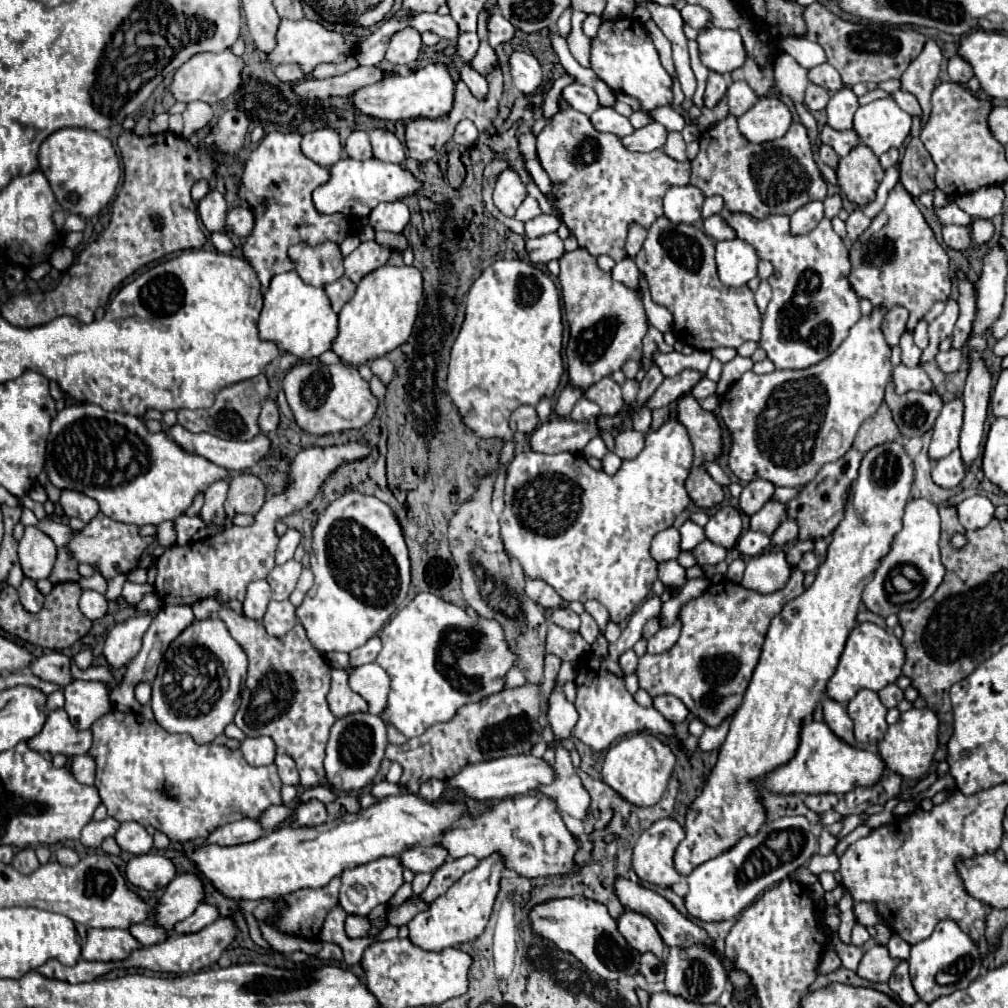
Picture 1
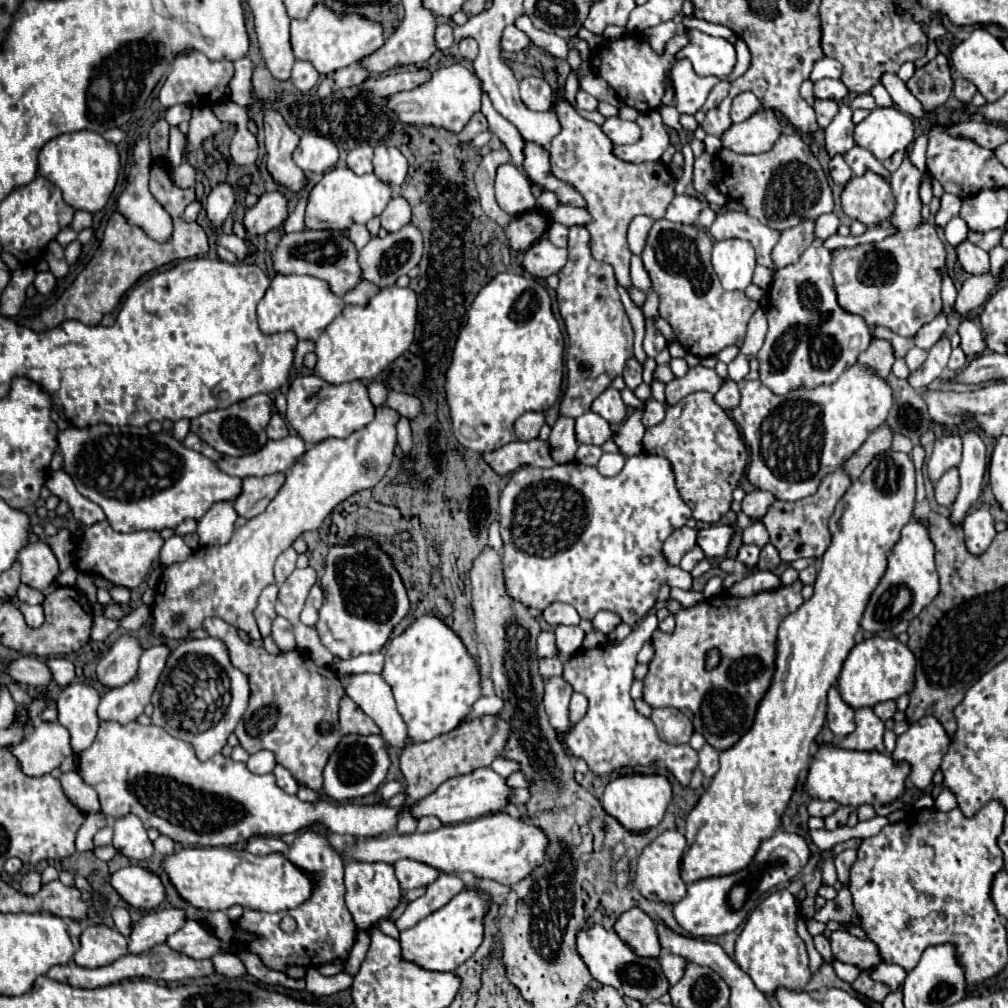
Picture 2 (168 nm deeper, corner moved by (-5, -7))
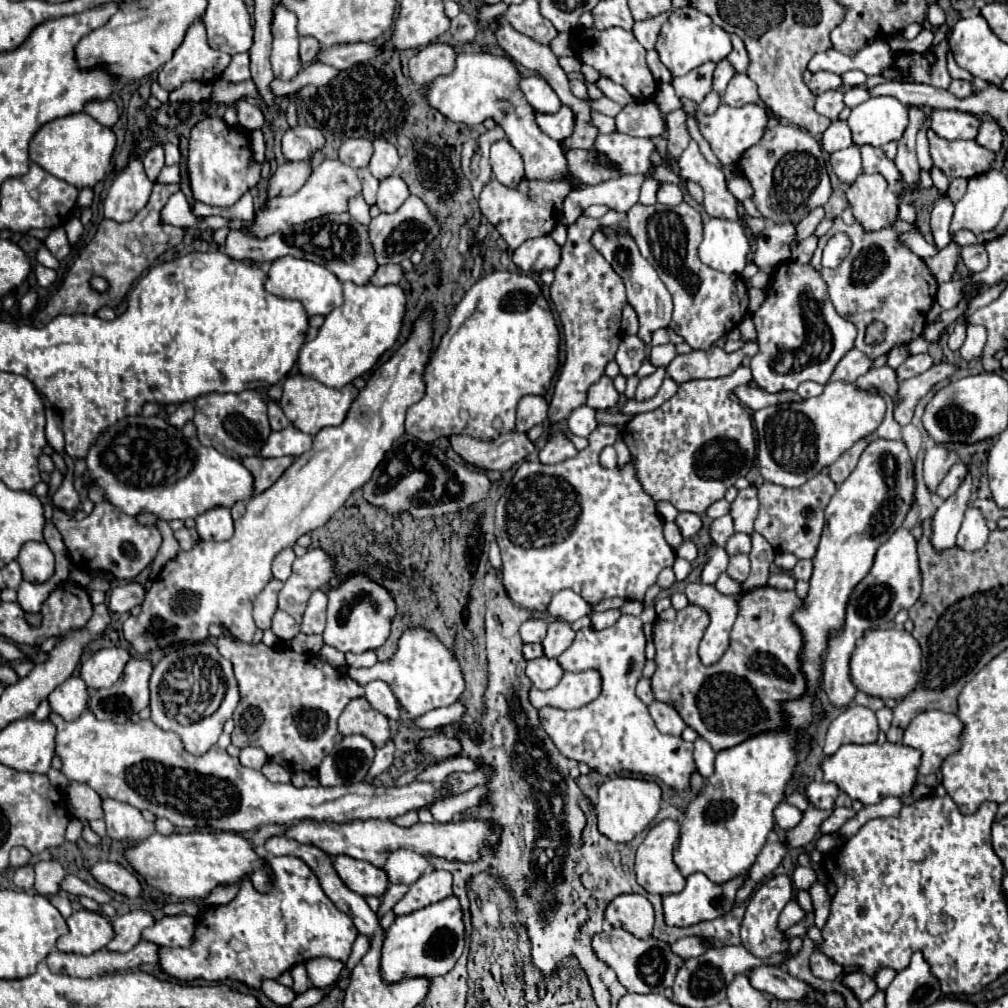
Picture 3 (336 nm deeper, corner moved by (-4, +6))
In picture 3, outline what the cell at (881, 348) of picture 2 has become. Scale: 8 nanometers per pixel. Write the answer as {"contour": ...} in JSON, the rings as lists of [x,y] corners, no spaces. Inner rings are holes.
{"contour":[[[850,349],[850,353],[846,353],[846,357],[842,357],[842,361],[836,365],[830,381],[850,381],[850,383],[854,383],[870,367],[872,367],[872,361],[864,353],[860,353],[858,349]]]}

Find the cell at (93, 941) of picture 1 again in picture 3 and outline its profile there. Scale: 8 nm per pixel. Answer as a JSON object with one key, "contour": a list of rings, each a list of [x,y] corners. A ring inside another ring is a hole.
{"contour":[[[74,911],[68,919],[68,933],[56,941],[56,947],[66,953],[90,955],[98,949],[104,949],[108,941],[114,937],[114,929],[110,921],[94,911]]]}

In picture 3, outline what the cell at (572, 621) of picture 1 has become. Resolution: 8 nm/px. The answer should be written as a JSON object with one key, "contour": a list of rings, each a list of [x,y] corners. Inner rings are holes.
{"contour":[[[554,621],[548,625],[548,635],[542,641],[544,657],[556,659],[560,653],[564,653],[574,641],[574,631],[566,621]]]}

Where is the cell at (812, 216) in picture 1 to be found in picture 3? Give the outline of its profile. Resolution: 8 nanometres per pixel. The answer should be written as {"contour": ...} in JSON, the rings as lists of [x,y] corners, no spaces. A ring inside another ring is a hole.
{"contour":[[[766,221],[766,227],[756,239],[756,251],[754,251],[754,263],[760,271],[766,275],[772,275],[782,261],[790,259],[790,245],[794,241],[796,227],[792,223],[776,225],[772,221]]]}

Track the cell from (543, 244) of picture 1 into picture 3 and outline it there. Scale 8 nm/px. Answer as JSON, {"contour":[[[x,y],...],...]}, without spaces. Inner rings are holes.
{"contour":[[[536,237],[530,241],[524,241],[512,255],[512,261],[518,269],[524,273],[542,273],[546,269],[554,269],[560,261],[560,247],[556,241],[546,237]]]}

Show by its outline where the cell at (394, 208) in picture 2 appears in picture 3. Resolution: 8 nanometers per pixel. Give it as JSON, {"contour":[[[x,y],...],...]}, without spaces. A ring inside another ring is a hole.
{"contour":[[[390,175],[390,177],[386,177],[386,179],[380,181],[376,205],[384,213],[394,213],[408,197],[410,197],[410,193],[408,193],[408,187],[402,181],[402,177]]]}

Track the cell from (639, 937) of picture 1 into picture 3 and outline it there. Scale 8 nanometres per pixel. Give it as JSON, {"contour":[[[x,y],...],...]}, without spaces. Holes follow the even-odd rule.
{"contour":[[[618,895],[606,907],[604,919],[614,925],[622,927],[634,937],[650,937],[654,925],[654,909],[652,903],[644,895]]]}

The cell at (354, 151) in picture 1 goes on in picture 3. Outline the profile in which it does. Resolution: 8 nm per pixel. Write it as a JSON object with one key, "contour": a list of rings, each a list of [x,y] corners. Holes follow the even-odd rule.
{"contour":[[[346,139],[338,151],[338,159],[352,169],[366,167],[372,157],[372,143],[368,139]]]}

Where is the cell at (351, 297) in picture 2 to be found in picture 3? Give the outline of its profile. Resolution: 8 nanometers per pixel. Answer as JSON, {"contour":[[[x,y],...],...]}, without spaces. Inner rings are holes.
{"contour":[[[380,265],[372,277],[372,285],[396,285],[404,277],[404,269],[400,265]]]}

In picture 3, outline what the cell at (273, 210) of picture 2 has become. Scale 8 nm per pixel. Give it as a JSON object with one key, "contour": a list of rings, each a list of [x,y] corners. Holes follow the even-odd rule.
{"contour":[[[310,159],[306,161],[296,161],[296,163],[284,163],[272,173],[270,185],[268,185],[268,197],[276,195],[292,195],[296,193],[310,177],[312,173],[312,163]]]}

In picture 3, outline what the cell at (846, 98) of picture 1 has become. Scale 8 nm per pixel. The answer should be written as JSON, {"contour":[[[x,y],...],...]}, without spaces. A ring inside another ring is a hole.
{"contour":[[[832,121],[832,125],[824,131],[824,139],[822,139],[822,149],[828,151],[828,153],[834,153],[834,151],[840,151],[840,149],[846,149],[852,145],[852,133],[846,125],[846,121]]]}

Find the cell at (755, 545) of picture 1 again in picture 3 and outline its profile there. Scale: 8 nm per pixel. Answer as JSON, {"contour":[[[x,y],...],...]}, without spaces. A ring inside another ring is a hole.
{"contour":[[[736,533],[736,535],[732,535],[724,549],[726,549],[728,555],[750,553],[750,535],[744,535],[744,533]]]}

